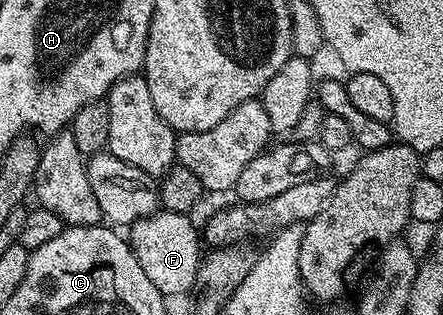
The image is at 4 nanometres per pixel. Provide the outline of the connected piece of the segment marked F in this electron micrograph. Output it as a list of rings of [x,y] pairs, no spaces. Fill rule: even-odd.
[[[160,208],[154,214],[138,218],[129,227],[131,251],[137,256],[137,264],[141,264],[145,276],[153,280],[153,288],[157,288],[164,296],[190,295],[194,291],[201,261],[201,234],[195,231],[191,220],[188,215]]]

